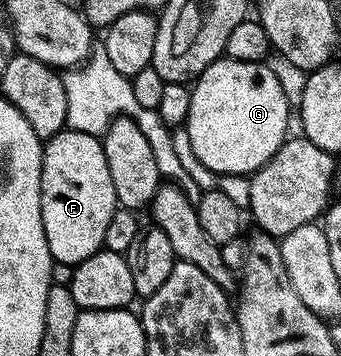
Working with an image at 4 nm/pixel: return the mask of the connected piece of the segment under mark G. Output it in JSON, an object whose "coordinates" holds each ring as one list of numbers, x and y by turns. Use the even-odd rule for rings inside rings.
{"coordinates":[[219,58,202,69,190,88,190,106,186,127,189,132,190,146,194,154,203,158,210,171,222,176,245,176,257,172,262,165,276,153,288,132,288,96,267,63,238,62]]}

